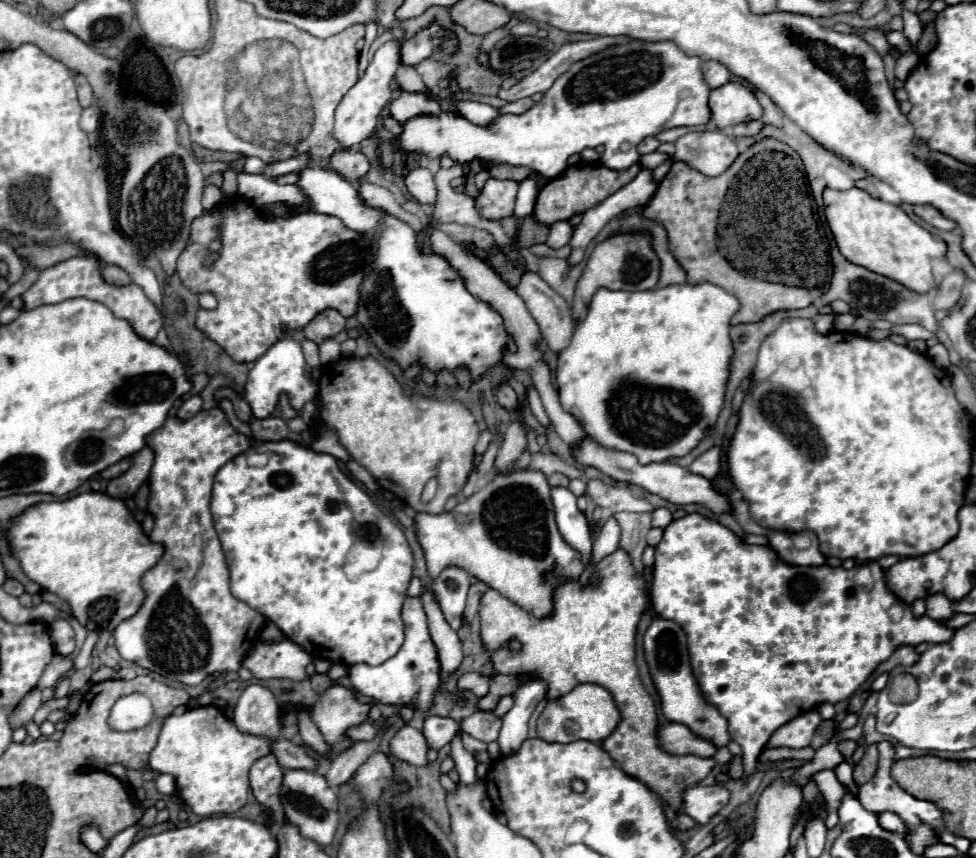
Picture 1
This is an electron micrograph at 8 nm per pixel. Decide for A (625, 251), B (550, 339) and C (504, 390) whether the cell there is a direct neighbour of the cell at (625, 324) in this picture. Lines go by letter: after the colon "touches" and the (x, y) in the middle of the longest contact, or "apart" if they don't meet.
A: touches (615, 290)
B: touches (570, 340)
C: apart

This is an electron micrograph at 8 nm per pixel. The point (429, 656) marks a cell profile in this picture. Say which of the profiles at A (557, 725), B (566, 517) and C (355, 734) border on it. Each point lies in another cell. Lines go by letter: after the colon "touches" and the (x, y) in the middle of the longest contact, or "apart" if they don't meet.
A: apart
B: apart
C: apart

